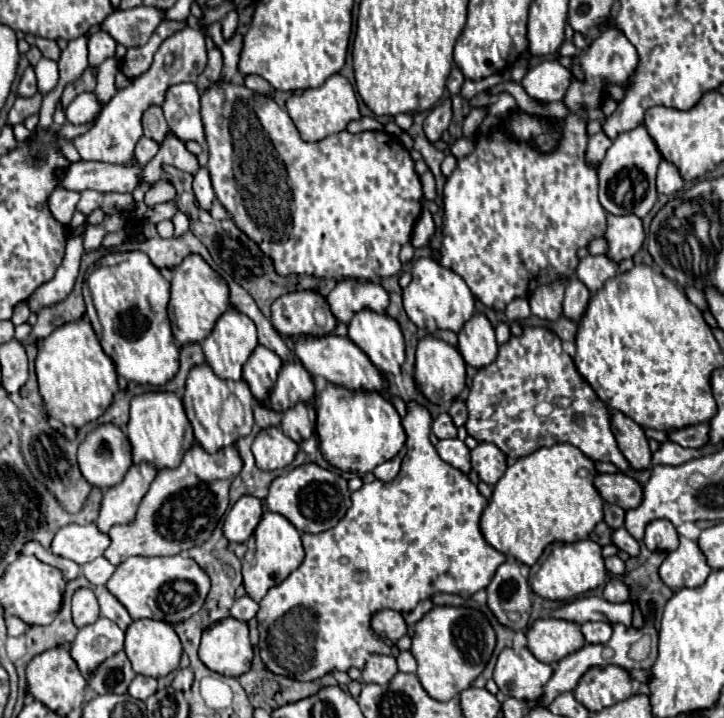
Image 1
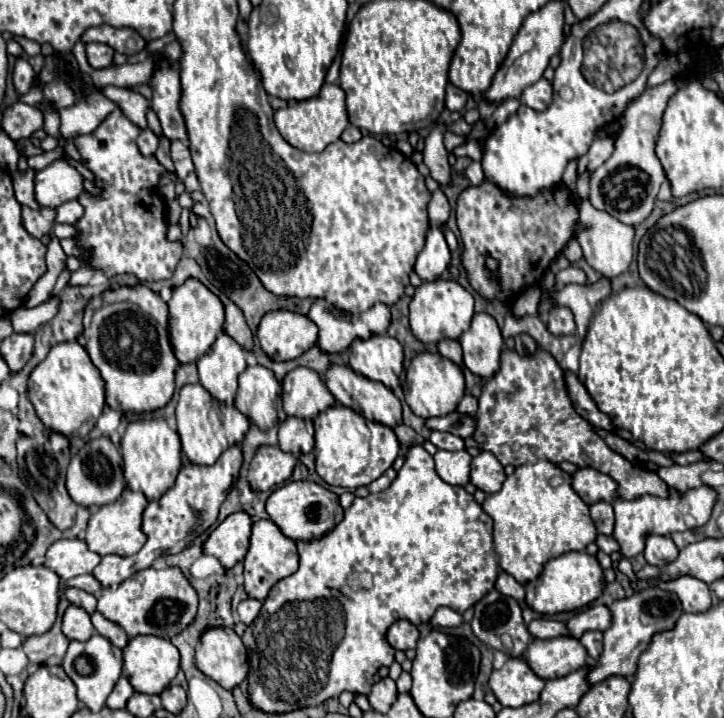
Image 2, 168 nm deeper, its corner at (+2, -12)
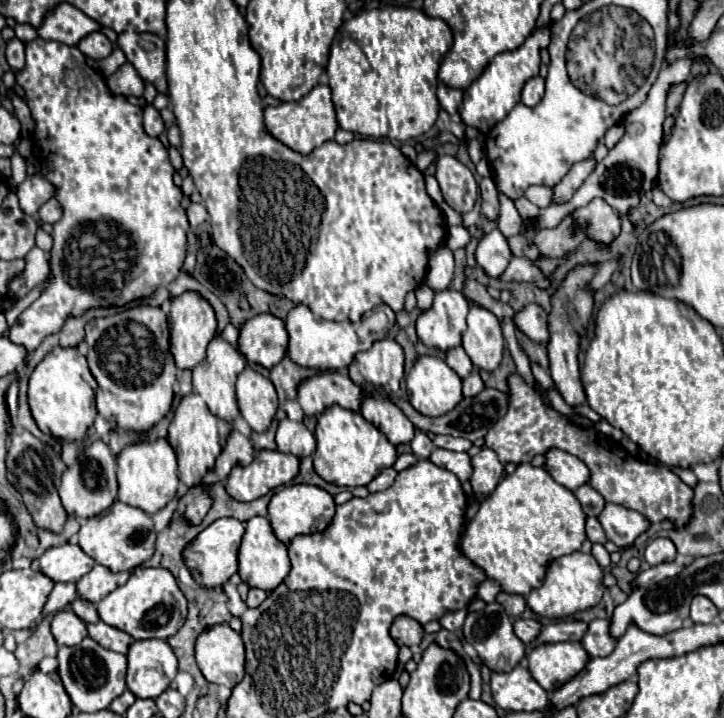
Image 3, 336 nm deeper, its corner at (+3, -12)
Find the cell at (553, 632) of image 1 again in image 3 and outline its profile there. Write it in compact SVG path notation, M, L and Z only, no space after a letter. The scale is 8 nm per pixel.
M580 642L540 644L528 654L528 670L534 680L548 692L576 676L590 660Z

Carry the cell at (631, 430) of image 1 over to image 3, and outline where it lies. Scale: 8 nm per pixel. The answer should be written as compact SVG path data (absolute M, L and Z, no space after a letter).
M582 266L576 268L572 272L568 272L562 288L552 296L552 312L548 316L550 322L550 342L548 342L548 358L550 358L550 376L558 388L558 392L562 394L562 398L566 400L566 404L570 406L582 406L586 404L586 392L584 386L580 382L580 372L578 372L578 332L580 328L586 326L586 322L590 320L592 314L592 292L586 292L586 282L596 274L594 266Z

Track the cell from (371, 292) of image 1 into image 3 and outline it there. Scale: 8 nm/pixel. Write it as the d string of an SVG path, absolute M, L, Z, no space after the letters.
M304 304L290 310L290 314L284 322L286 322L288 336L290 336L288 356L300 366L322 368L322 370L324 368L326 370L340 370L340 368L348 366L358 352L362 352L362 340L356 334L356 323L322 320Z

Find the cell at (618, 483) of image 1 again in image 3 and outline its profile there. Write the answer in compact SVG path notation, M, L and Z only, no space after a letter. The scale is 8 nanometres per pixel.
M550 450L546 454L544 468L552 474L552 478L558 484L566 486L572 492L576 492L582 484L586 484L590 480L588 466L580 458L568 454L568 452L562 452L562 450Z

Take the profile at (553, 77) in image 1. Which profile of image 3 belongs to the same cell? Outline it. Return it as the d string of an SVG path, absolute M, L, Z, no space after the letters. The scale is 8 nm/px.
M534 76L530 78L526 84L524 84L524 90L522 90L522 104L526 106L536 106L544 96L544 78L540 76Z

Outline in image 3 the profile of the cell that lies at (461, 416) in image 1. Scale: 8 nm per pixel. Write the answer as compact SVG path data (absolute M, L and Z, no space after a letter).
M472 370L470 376L464 378L464 396L472 398L472 396L478 396L482 390L484 390L484 384L480 380L480 374L478 370Z

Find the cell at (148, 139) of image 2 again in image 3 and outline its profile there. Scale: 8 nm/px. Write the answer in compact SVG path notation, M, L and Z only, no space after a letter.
M148 104L144 110L144 132L148 136L156 136L156 138L164 132L164 122L152 104Z

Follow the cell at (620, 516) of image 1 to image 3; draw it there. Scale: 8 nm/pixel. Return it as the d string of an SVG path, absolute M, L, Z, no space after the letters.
M588 484L580 486L574 494L576 494L576 498L580 500L584 512L586 512L588 516L592 516L592 518L598 518L600 512L604 510L604 506L606 506L604 498L602 498L602 496L592 488L592 486L588 486Z

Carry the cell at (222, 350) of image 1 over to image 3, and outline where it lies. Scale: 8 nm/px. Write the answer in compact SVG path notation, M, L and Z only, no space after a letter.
M222 336L212 338L212 342L208 344L208 352L206 358L192 368L192 384L194 384L194 392L200 394L204 398L204 402L208 404L210 412L224 418L224 420L236 420L240 416L238 406L236 406L236 394L234 394L234 384L236 384L236 376L246 368L246 360L242 358L242 354L228 344Z

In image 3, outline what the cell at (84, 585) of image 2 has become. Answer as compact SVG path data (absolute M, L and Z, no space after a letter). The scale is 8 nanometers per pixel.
M56 582L54 590L50 592L48 602L44 606L44 616L50 614L50 612L62 610L66 604L70 604L76 598L78 598L78 592L76 592L76 584L74 582Z

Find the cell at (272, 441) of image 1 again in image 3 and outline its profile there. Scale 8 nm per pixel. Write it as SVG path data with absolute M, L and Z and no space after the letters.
M260 450L248 466L232 468L226 490L234 500L250 502L288 484L298 474L298 458L278 450Z

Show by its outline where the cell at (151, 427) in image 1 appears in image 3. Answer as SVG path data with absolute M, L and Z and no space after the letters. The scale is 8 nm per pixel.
M158 438L154 442L134 442L126 446L118 456L118 500L142 508L146 514L154 514L162 510L174 496L178 488L178 472L176 472L176 456L166 438Z

